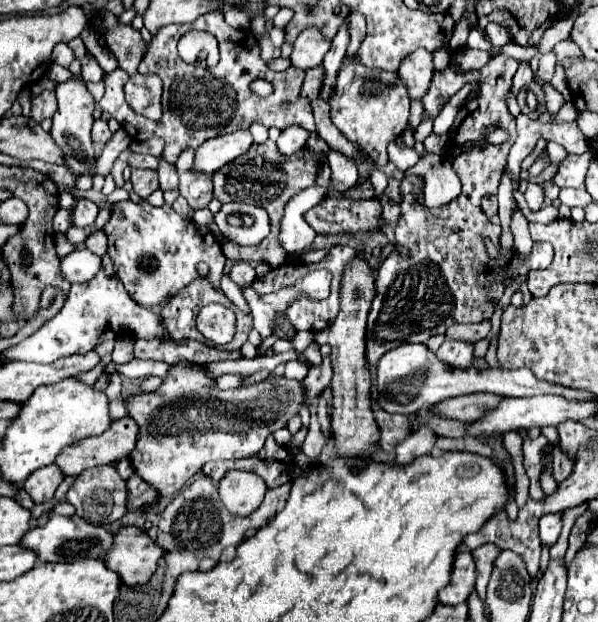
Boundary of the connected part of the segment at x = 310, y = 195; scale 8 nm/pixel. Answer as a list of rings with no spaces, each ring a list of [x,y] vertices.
[[[309,186],[297,192],[287,202],[283,218],[281,218],[281,232],[279,232],[279,244],[287,254],[293,254],[293,252],[301,254],[311,248],[317,234],[313,232],[313,228],[309,228],[309,224],[305,224],[303,214],[315,204],[319,204],[327,196],[327,192],[329,188]]]

